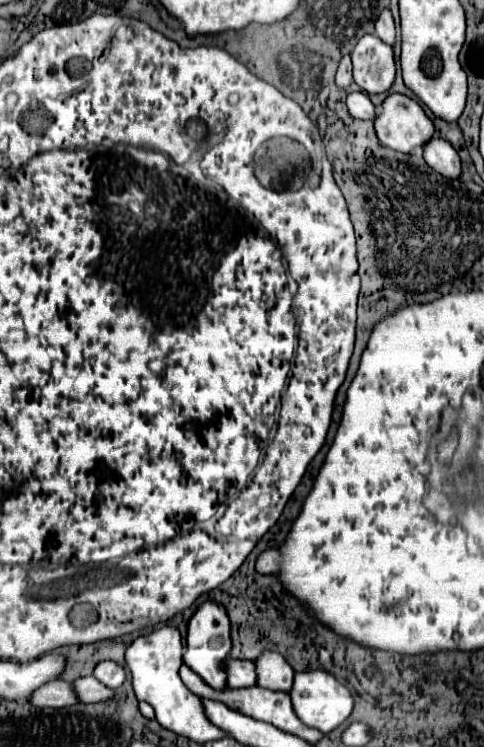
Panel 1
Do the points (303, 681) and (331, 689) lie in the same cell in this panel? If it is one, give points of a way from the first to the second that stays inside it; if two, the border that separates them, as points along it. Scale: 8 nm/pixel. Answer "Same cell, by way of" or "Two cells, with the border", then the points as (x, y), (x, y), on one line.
Same cell, by way of (314, 687)

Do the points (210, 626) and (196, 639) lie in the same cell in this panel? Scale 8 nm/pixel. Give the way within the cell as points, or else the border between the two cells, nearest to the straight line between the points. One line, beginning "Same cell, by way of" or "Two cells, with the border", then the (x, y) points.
Same cell, by way of (204, 634)

